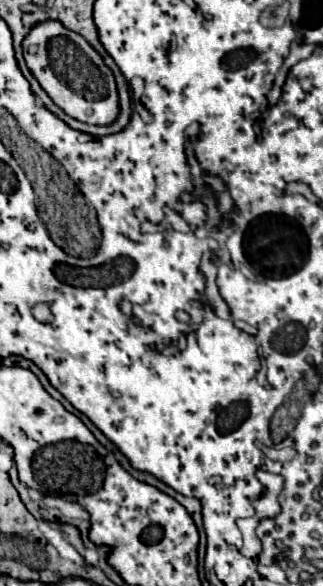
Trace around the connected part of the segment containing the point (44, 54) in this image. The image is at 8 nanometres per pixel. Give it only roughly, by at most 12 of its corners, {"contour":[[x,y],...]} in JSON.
{"contour":[[56,20],[22,46],[28,68],[68,116],[116,120],[114,74]]}

